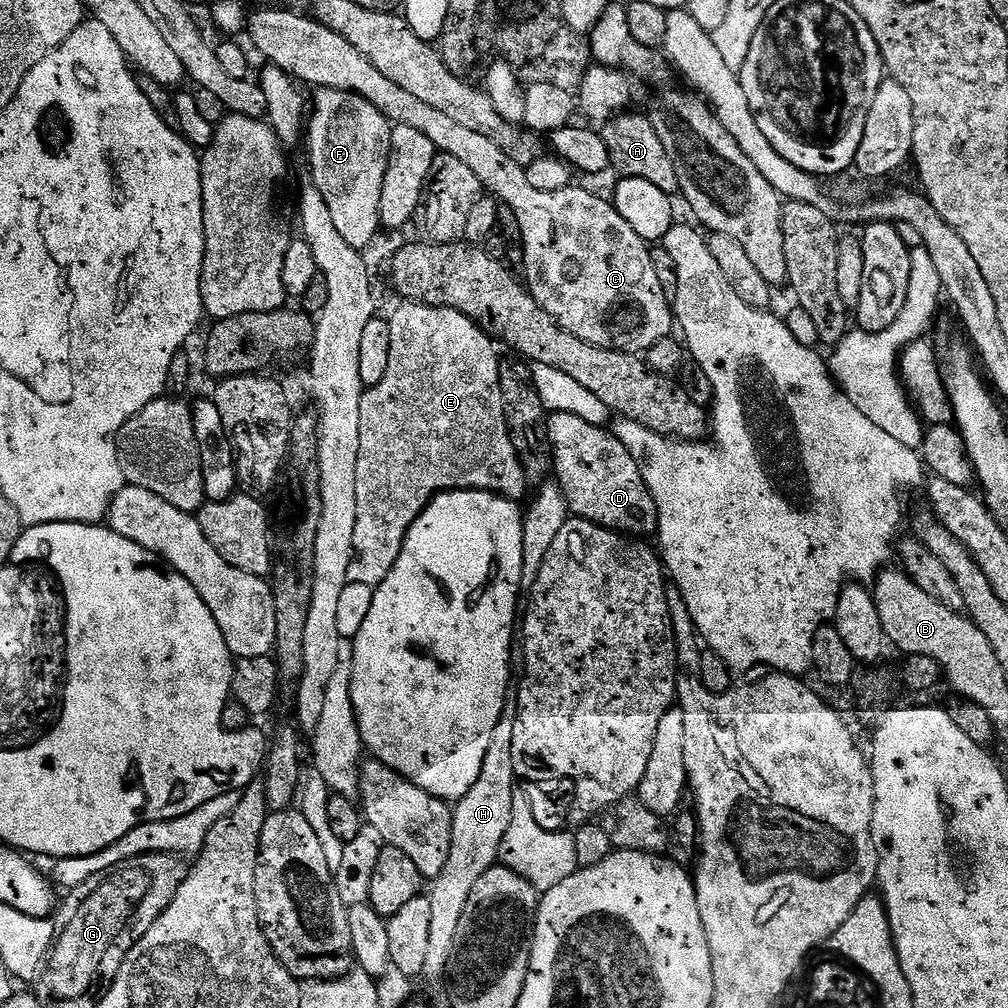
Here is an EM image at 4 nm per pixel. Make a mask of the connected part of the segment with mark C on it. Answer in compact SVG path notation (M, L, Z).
M264 8L253 16L251 13L246 20L246 36L252 39L253 46L268 59L267 63L271 67L280 68L301 85L312 84L313 89L333 88L366 98L366 102L373 104L393 125L401 124L410 126L412 130L422 130L422 134L434 142L437 153L445 152L458 158L458 162L470 166L470 170L474 170L474 175L478 177L481 189L498 198L499 203L511 206L514 214L518 214L518 226L524 243L523 283L534 302L538 302L538 306L542 306L542 310L546 310L546 314L556 320L557 326L574 334L574 338L582 338L582 342L590 342L596 348L613 348L633 354L644 354L660 339L673 335L674 308L670 297L662 290L662 282L658 282L658 270L654 270L649 241L634 234L630 222L618 214L615 203L608 201L607 204L602 197L595 196L584 188L576 188L577 186L553 192L534 190L534 186L526 182L525 165L514 162L514 158L505 154L495 142L490 142L490 138L441 114L435 106L414 98L414 94L409 94L402 90L402 86L390 82L390 78L379 72L378 66L374 66L370 58L358 54L358 50L354 50L354 46L350 46L342 34L334 34L334 30L322 26L322 22L300 12Z

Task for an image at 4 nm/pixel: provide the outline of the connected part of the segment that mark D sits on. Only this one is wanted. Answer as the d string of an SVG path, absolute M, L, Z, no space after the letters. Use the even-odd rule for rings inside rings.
M553 412L547 417L547 437L552 451L555 483L564 491L573 517L589 520L612 532L633 538L648 538L657 531L654 498L640 473L638 462L614 438L611 431L582 422L574 414Z

